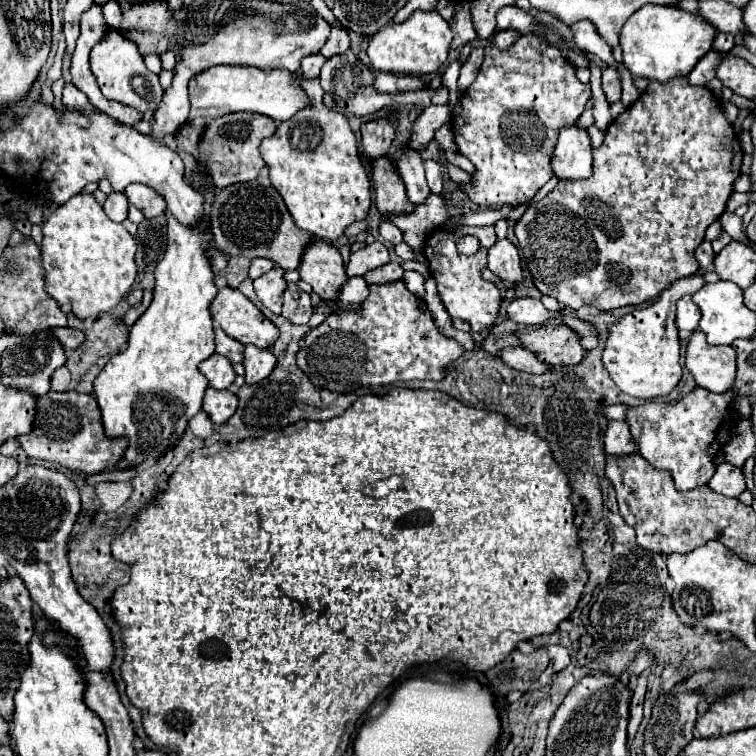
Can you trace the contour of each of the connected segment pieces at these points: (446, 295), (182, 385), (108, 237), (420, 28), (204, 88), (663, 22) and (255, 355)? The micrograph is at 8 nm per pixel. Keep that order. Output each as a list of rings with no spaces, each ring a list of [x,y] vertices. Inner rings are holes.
[[[460,226],[456,230],[434,230],[424,244],[424,254],[430,264],[430,274],[434,276],[438,284],[438,294],[442,298],[442,304],[446,306],[448,314],[452,318],[460,318],[470,324],[472,332],[484,332],[490,328],[498,316],[500,310],[500,290],[492,284],[482,280],[480,270],[486,268],[486,252],[488,248],[496,242],[496,232],[494,226],[484,226],[484,228],[470,228],[470,226]],[[462,236],[474,236],[480,242],[480,250],[474,256],[460,256],[456,250],[456,242]]]
[[[166,212],[166,218],[166,252],[154,270],[156,286],[152,304],[130,328],[128,348],[112,356],[94,380],[94,396],[102,410],[106,434],[110,438],[126,436],[130,440],[130,446],[122,458],[122,464],[126,466],[138,466],[162,456],[168,450],[172,438],[178,438],[186,430],[188,420],[202,410],[202,398],[204,390],[208,388],[208,380],[198,372],[198,364],[214,354],[210,302],[214,300],[218,288],[214,284],[214,272],[208,258],[208,248],[212,244],[208,222],[204,220],[200,226],[182,226],[170,212]]]
[[[80,192],[72,196],[66,204],[58,206],[48,220],[42,224],[42,244],[40,244],[40,256],[44,266],[44,280],[46,280],[46,292],[52,296],[58,304],[70,304],[74,316],[78,318],[98,318],[98,314],[104,314],[112,310],[132,288],[136,278],[136,242],[128,234],[128,230],[122,224],[112,224],[110,218],[104,214],[102,206],[94,200],[94,194]]]
[[[416,10],[408,20],[400,24],[387,24],[378,30],[370,38],[366,52],[370,56],[370,64],[374,70],[422,76],[436,72],[446,62],[450,42],[452,42],[452,30],[448,22],[440,14],[436,14],[436,10],[432,12]]]
[[[214,66],[204,74],[198,74],[190,82],[192,106],[188,114],[188,122],[198,116],[224,116],[230,112],[258,112],[270,116],[276,122],[284,122],[292,118],[302,108],[310,106],[308,94],[296,84],[288,70],[260,70],[252,66]]]
[[[648,4],[634,12],[622,28],[620,46],[624,50],[624,66],[634,74],[648,80],[668,82],[678,76],[690,74],[696,62],[712,50],[716,28],[698,14],[684,12],[676,6]]]
[[[248,344],[242,364],[246,368],[246,374],[244,374],[246,384],[256,384],[270,376],[270,372],[276,366],[276,356],[270,350],[260,350],[260,348]]]

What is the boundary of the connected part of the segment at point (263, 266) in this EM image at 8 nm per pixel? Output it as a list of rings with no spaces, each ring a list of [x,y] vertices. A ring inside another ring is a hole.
[[[256,258],[256,260],[250,262],[250,272],[248,272],[248,276],[254,280],[254,278],[258,278],[260,274],[272,270],[272,266],[274,266],[274,262],[270,262],[270,260],[266,260],[266,258]]]

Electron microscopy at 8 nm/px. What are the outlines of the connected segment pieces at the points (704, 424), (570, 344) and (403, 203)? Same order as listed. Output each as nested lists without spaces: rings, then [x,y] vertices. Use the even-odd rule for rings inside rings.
[[[694,388],[688,396],[672,404],[648,402],[638,408],[630,408],[626,414],[626,422],[638,446],[638,454],[646,458],[654,468],[668,470],[674,478],[676,490],[684,492],[708,484],[708,478],[712,478],[712,474],[716,472],[714,456],[730,436],[728,422],[734,416],[734,402],[736,398],[732,390],[724,394],[712,394],[704,388]]]
[[[548,324],[520,336],[524,348],[532,350],[550,366],[576,366],[582,362],[584,348],[580,336],[564,324]]]
[[[388,158],[372,162],[372,186],[376,192],[376,208],[380,214],[408,214],[414,204],[408,202],[404,182],[392,170]]]

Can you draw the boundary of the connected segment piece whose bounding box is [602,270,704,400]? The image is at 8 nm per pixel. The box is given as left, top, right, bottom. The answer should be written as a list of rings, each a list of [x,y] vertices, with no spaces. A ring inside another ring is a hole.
[[[698,270],[686,278],[672,282],[660,294],[660,298],[654,300],[650,306],[634,310],[610,326],[610,336],[606,340],[602,362],[610,372],[610,378],[624,394],[650,400],[658,396],[668,396],[676,388],[676,384],[682,378],[680,342],[674,322],[676,302],[686,294],[694,294],[702,286],[704,286],[704,272]]]

